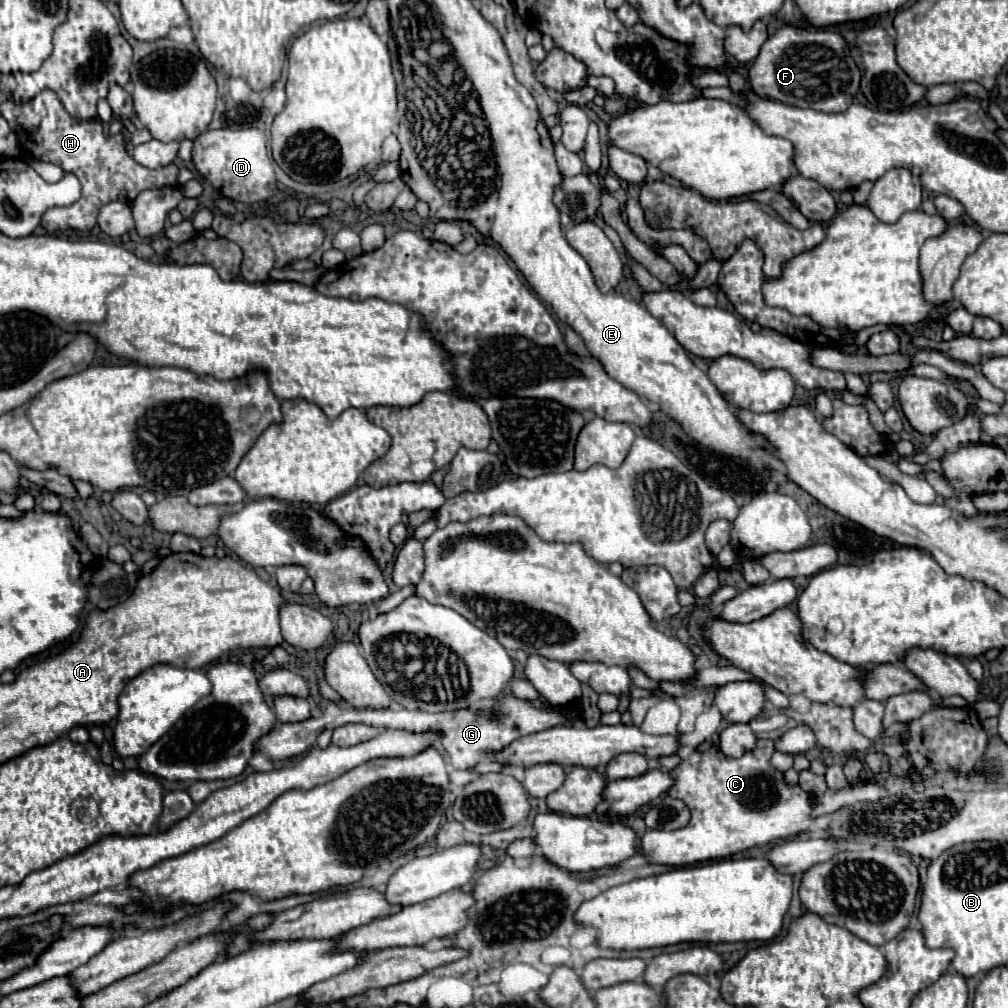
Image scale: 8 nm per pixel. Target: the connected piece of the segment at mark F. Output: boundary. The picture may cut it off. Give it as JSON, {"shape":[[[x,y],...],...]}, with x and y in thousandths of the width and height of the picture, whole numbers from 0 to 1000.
{"shape":[[[777,26],[765,38],[761,38],[753,56],[745,62],[743,67],[743,81],[747,91],[751,91],[755,97],[814,111],[836,111],[846,101],[852,89],[852,79],[854,71],[840,56],[840,44],[834,34],[789,26]]]}

